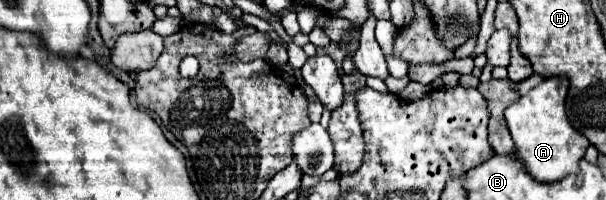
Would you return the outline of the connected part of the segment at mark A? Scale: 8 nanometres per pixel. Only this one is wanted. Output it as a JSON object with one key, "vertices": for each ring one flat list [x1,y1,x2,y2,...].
{"vertices":[[546,78,542,84,534,86,526,96,506,108,506,122,516,144,514,156,524,164,526,172,544,184,566,178,578,170,578,162,584,158,590,142,578,136,568,122,564,102,568,84,566,78]]}

